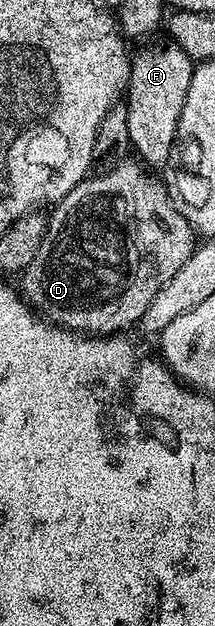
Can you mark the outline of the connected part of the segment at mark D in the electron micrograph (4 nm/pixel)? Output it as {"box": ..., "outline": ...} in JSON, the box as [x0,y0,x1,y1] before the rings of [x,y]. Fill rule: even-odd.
{"box":[21,161,197,336],"outline":[[[116,161],[114,163],[116,166],[112,170],[107,170],[104,174],[97,175],[96,178],[94,176],[84,178],[57,203],[54,209],[50,211],[47,219],[45,240],[41,240],[41,248],[37,248],[37,256],[33,256],[33,264],[29,264],[21,275],[21,281],[23,281],[23,286],[21,285],[22,297],[47,321],[62,326],[65,330],[74,330],[76,334],[110,336],[126,331],[126,326],[131,326],[134,322],[136,325],[142,319],[145,308],[149,308],[153,296],[157,296],[157,292],[161,292],[161,288],[165,288],[165,284],[169,284],[169,279],[175,275],[177,268],[181,268],[181,264],[185,264],[185,260],[189,260],[189,256],[194,252],[197,245],[195,229],[190,226],[189,221],[184,216],[181,216],[180,212],[177,212],[174,204],[170,202],[166,185],[160,180],[158,182],[151,175],[154,173],[142,161],[127,161]]]}

